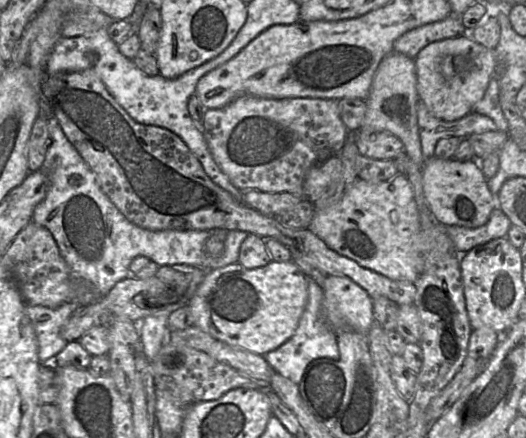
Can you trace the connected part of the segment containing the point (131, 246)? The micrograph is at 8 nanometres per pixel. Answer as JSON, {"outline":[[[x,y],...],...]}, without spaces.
{"outline":[[[54,115],[48,118],[48,132],[49,147],[43,166],[40,169],[49,178],[49,188],[45,198],[36,206],[33,212],[33,221],[51,232],[62,257],[76,280],[90,283],[101,296],[106,296],[118,282],[127,277],[132,277],[130,264],[138,256],[147,257],[160,267],[191,265],[204,270],[218,269],[238,262],[240,247],[249,233],[241,230],[227,231],[222,253],[210,255],[205,251],[205,242],[212,235],[211,230],[151,231],[133,224],[103,192],[94,172],[68,140]]]}

